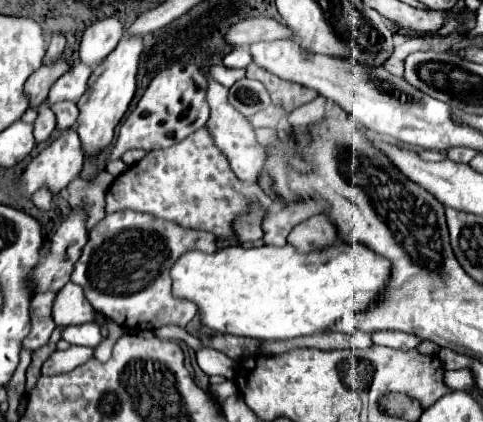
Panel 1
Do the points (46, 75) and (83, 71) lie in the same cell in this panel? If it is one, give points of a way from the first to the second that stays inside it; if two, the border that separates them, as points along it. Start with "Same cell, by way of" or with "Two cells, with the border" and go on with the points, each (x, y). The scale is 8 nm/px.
Two cells, with the border (45, 102), (51, 86), (63, 74), (70, 71), (72, 67)

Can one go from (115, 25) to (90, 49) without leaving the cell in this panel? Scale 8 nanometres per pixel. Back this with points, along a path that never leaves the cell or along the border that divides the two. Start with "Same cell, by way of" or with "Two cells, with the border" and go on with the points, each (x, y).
Same cell, by way of (100, 33)

